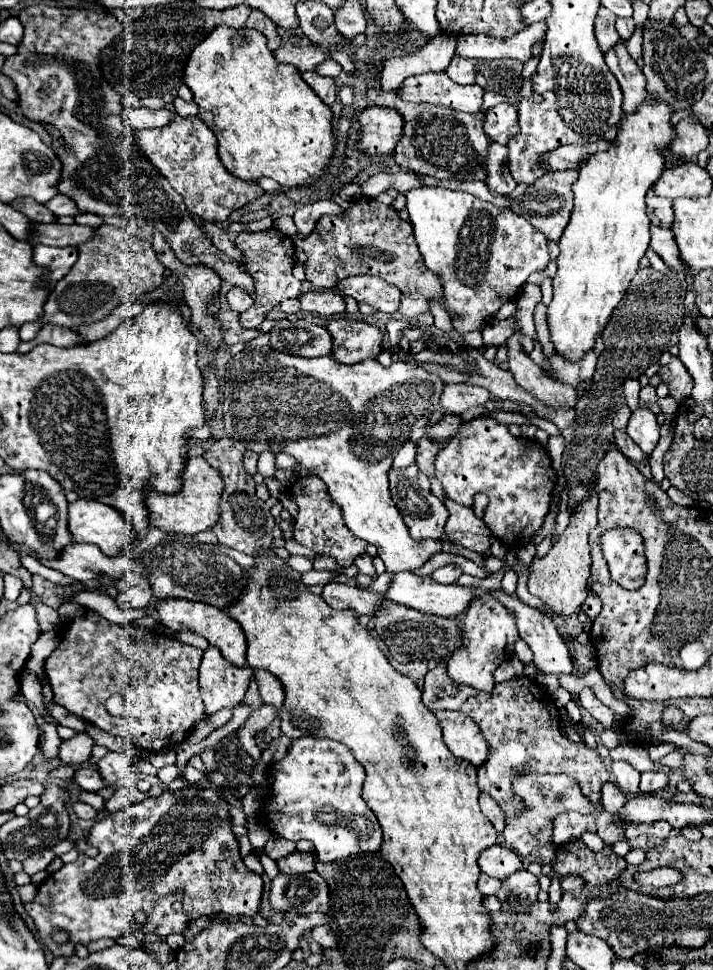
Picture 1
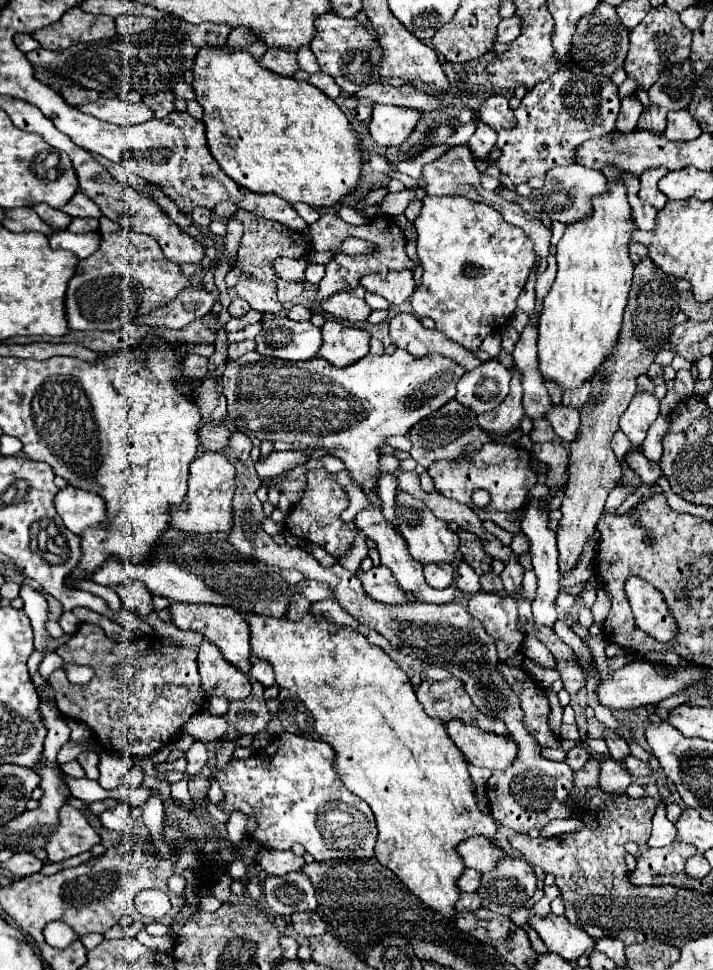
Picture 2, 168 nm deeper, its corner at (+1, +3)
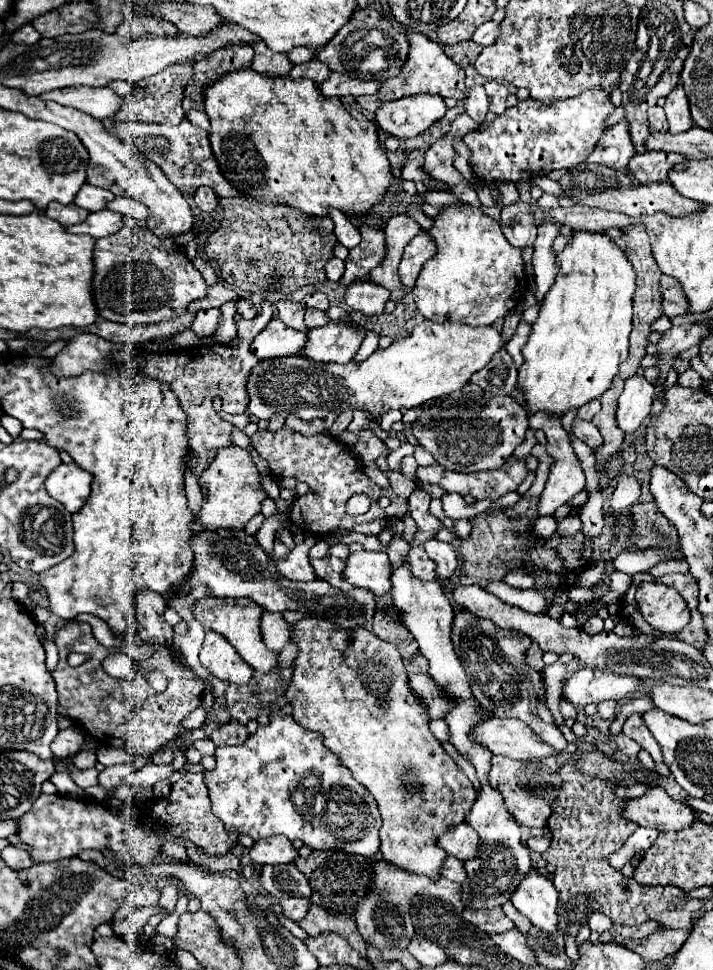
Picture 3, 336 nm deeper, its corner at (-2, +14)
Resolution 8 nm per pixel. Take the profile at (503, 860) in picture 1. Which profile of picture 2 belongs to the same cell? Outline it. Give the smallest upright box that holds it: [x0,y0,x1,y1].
[456,837,522,873]

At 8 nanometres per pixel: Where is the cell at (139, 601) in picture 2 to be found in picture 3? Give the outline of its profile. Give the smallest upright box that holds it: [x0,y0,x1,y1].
[137,592,173,646]

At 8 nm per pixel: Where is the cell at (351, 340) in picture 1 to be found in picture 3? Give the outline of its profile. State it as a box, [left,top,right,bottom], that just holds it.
[297,322,363,364]

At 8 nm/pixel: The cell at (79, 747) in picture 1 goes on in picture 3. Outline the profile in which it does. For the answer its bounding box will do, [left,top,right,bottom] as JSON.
[51,726,85,758]

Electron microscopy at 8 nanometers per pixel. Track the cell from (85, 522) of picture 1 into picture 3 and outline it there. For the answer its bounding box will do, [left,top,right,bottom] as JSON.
[45,462,93,512]

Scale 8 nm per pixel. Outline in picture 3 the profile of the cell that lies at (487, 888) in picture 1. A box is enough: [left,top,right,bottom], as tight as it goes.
[441,856,463,882]

